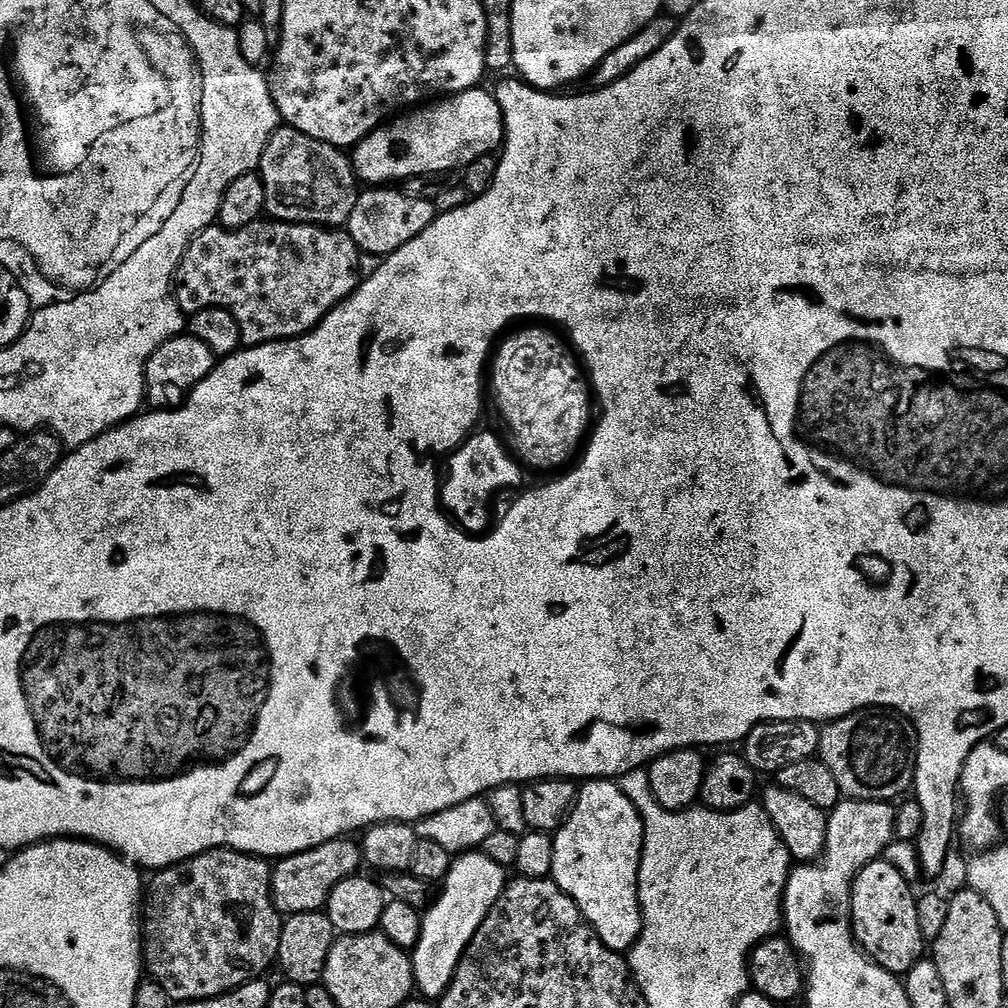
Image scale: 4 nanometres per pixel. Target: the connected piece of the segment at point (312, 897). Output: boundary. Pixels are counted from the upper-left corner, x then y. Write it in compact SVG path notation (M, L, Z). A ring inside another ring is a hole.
M352 838L322 842L322 846L277 859L272 868L272 901L276 911L285 917L321 911L327 905L330 890L334 890L338 882L357 875L361 868L360 845Z

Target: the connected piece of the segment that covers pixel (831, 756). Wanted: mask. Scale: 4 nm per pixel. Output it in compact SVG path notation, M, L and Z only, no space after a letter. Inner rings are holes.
M891 710L851 712L848 716L825 723L820 728L818 756L826 766L830 766L841 793L847 799L896 802L905 795L903 792L907 788L909 791L913 787L916 778L916 730L905 717Z

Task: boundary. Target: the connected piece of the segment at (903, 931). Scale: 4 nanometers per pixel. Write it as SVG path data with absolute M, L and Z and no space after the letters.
M883 858L871 860L867 866L860 870L856 881L852 884L852 932L856 935L856 942L865 956L887 972L903 974L908 972L925 955L926 941L922 930L918 930L918 899L917 893L912 893L913 885L890 862Z

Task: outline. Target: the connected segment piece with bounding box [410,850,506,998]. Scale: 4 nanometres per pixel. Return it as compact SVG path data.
M482 850L465 852L453 859L438 895L423 913L422 932L416 947L410 952L416 988L421 997L439 998L444 995L478 926L482 926L486 914L490 914L494 902L498 902L504 892L504 874L506 868Z

